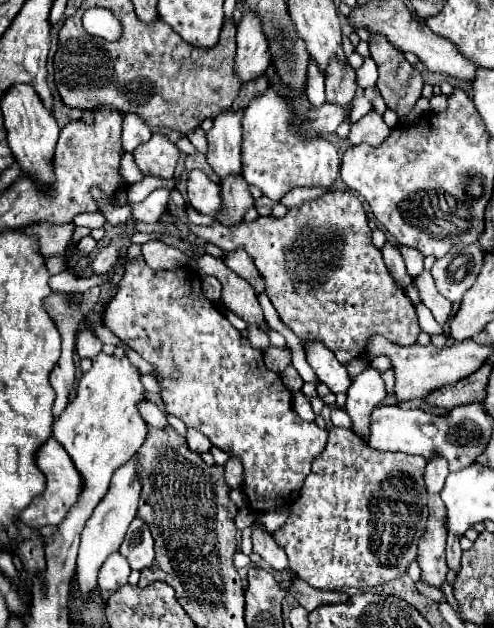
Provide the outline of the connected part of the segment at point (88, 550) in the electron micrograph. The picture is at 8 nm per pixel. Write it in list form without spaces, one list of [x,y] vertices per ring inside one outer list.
[[[133,455],[133,459],[129,459],[129,463],[125,463],[125,467],[119,467],[113,473],[111,487],[109,487],[107,495],[95,507],[93,515],[87,519],[85,529],[81,533],[81,547],[79,547],[79,557],[77,557],[77,583],[79,583],[79,589],[75,595],[77,609],[79,609],[81,601],[85,601],[85,597],[89,597],[89,593],[97,587],[97,571],[103,565],[103,561],[121,547],[125,531],[127,531],[129,523],[133,521],[133,517],[137,515],[139,495],[141,495],[139,455]]]

